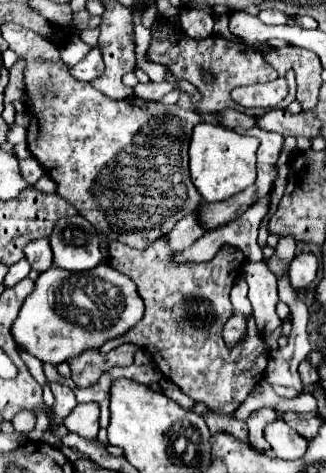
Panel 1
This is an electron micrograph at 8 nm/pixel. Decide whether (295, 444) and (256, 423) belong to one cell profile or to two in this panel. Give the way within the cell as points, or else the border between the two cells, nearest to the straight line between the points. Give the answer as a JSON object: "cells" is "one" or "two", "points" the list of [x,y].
{"cells":"two","points":[[270,450],[270,445],[268,444],[268,441],[265,439],[265,427],[269,423],[272,423],[278,416]]}

